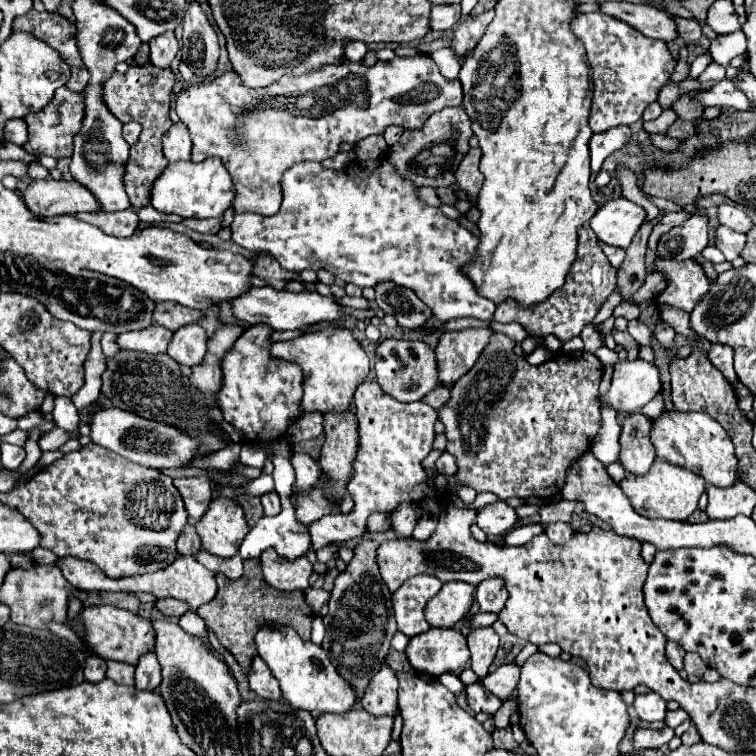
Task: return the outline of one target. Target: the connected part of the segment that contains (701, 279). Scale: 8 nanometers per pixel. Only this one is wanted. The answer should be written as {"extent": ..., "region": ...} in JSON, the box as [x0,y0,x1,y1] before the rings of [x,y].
{"extent":[654,259,710,313],"region":[[[654,259],[654,271],[664,275],[668,281],[668,287],[656,295],[658,311],[664,305],[680,307],[686,313],[692,313],[692,309],[704,299],[704,293],[710,289],[710,279],[704,273],[702,265],[694,259],[688,261],[672,261],[672,259]]]}

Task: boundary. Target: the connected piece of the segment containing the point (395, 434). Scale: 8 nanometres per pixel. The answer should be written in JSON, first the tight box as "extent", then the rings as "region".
{"extent":[308,381,452,549],"region":[[[366,381],[356,389],[354,405],[360,423],[360,443],[356,459],[352,461],[350,481],[346,485],[348,495],[354,501],[354,509],[348,515],[332,513],[332,517],[322,517],[320,521],[312,523],[308,531],[314,549],[362,537],[370,513],[392,513],[400,503],[424,503],[428,499],[448,505],[452,497],[448,491],[436,487],[434,475],[428,475],[422,465],[432,451],[436,435],[434,423],[438,421],[438,413],[430,405],[422,401],[408,405],[398,403],[386,395],[376,381]]]}

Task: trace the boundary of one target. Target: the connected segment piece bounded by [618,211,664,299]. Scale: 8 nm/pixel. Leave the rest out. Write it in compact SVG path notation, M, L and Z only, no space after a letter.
M660 211L658 217L644 221L644 225L634 235L630 247L626 249L624 265L618 271L618 289L622 291L624 299L630 299L632 293L638 291L638 287L644 281L644 277L648 275L646 265L644 265L644 259L646 259L646 241L650 237L650 231L652 231L654 223L660 221L660 217L664 217L664 211Z

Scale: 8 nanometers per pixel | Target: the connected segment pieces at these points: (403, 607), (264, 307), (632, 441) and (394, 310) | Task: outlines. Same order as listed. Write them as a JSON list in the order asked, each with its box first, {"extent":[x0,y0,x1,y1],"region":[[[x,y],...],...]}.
[{"extent":[392,575,442,637],"region":[[[416,575],[416,577],[410,577],[392,595],[394,615],[398,621],[400,633],[414,637],[418,633],[426,633],[430,629],[430,625],[424,617],[424,607],[440,591],[440,587],[442,587],[442,581],[438,577]]]},{"extent":[230,287,342,331],"region":[[[250,287],[240,297],[234,297],[230,301],[232,313],[236,319],[254,325],[254,323],[266,323],[276,331],[288,331],[288,329],[302,329],[304,325],[314,325],[322,321],[336,321],[340,319],[342,311],[340,305],[332,297],[324,297],[316,291],[304,291],[304,293],[290,293],[290,291],[274,291],[272,287]]]},{"extent":[620,413,656,475],"region":[[[630,413],[622,421],[620,463],[628,473],[644,475],[654,463],[656,451],[650,443],[652,419],[642,413]]]},{"extent":[376,281,432,327],"region":[[[382,281],[376,289],[376,303],[386,315],[394,315],[400,327],[420,327],[432,311],[412,293],[412,289],[404,289],[402,285],[394,285],[394,281]]]}]

